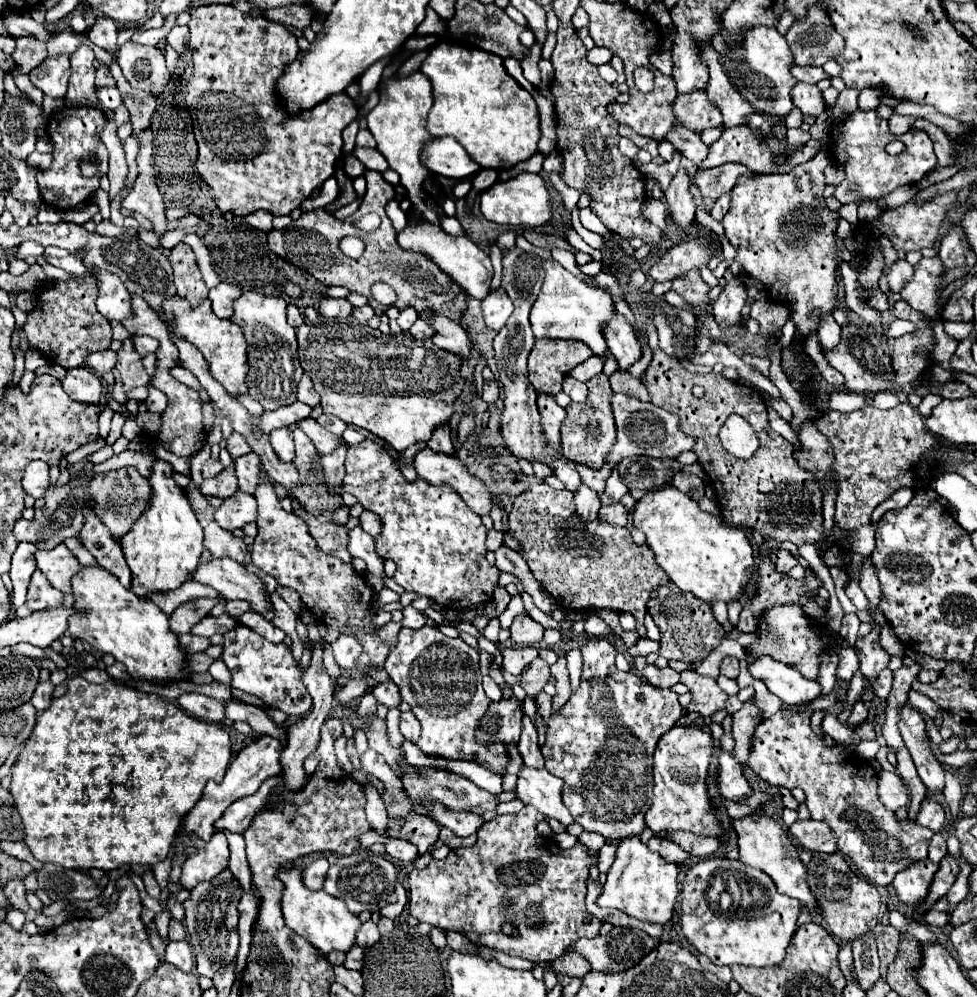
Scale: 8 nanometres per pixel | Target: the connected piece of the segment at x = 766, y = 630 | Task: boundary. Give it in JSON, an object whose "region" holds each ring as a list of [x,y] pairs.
{"region":[[[775,605],[767,609],[767,613],[759,617],[759,629],[755,631],[755,635],[757,635],[757,641],[745,649],[747,665],[751,665],[755,657],[769,655],[769,657],[775,657],[777,661],[783,661],[787,667],[797,669],[807,679],[819,677],[821,651],[827,649],[831,641],[839,639],[839,635],[831,633],[827,625],[815,625],[813,621],[809,621],[809,617],[799,605]]]}

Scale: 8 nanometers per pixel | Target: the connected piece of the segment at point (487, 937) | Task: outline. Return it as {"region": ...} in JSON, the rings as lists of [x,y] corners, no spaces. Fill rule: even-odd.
{"region":[[[523,807],[513,815],[497,815],[477,831],[477,841],[471,847],[457,847],[451,853],[431,863],[425,869],[409,873],[409,913],[429,925],[463,933],[475,945],[503,951],[513,957],[523,957],[535,963],[557,959],[573,941],[581,937],[597,937],[601,921],[587,913],[585,893],[591,865],[599,859],[589,857],[583,843],[571,849],[561,849],[551,837],[537,833],[537,823],[543,815],[535,807]]]}

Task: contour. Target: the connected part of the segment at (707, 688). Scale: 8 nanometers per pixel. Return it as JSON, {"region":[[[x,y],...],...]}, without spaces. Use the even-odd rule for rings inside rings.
{"region":[[[683,671],[681,681],[693,693],[693,701],[689,703],[687,711],[695,711],[701,717],[711,717],[713,713],[725,709],[727,693],[719,689],[717,681],[711,677],[701,677],[695,671]]]}

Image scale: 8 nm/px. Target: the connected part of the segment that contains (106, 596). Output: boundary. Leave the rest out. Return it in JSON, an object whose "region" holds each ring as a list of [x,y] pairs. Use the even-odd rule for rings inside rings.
{"region":[[[99,565],[81,567],[71,579],[75,597],[75,613],[69,621],[69,631],[83,643],[89,643],[101,653],[111,653],[127,667],[133,679],[183,679],[189,671],[183,669],[185,653],[179,649],[177,635],[171,633],[167,615],[153,603],[135,597],[125,589],[115,575]]]}

